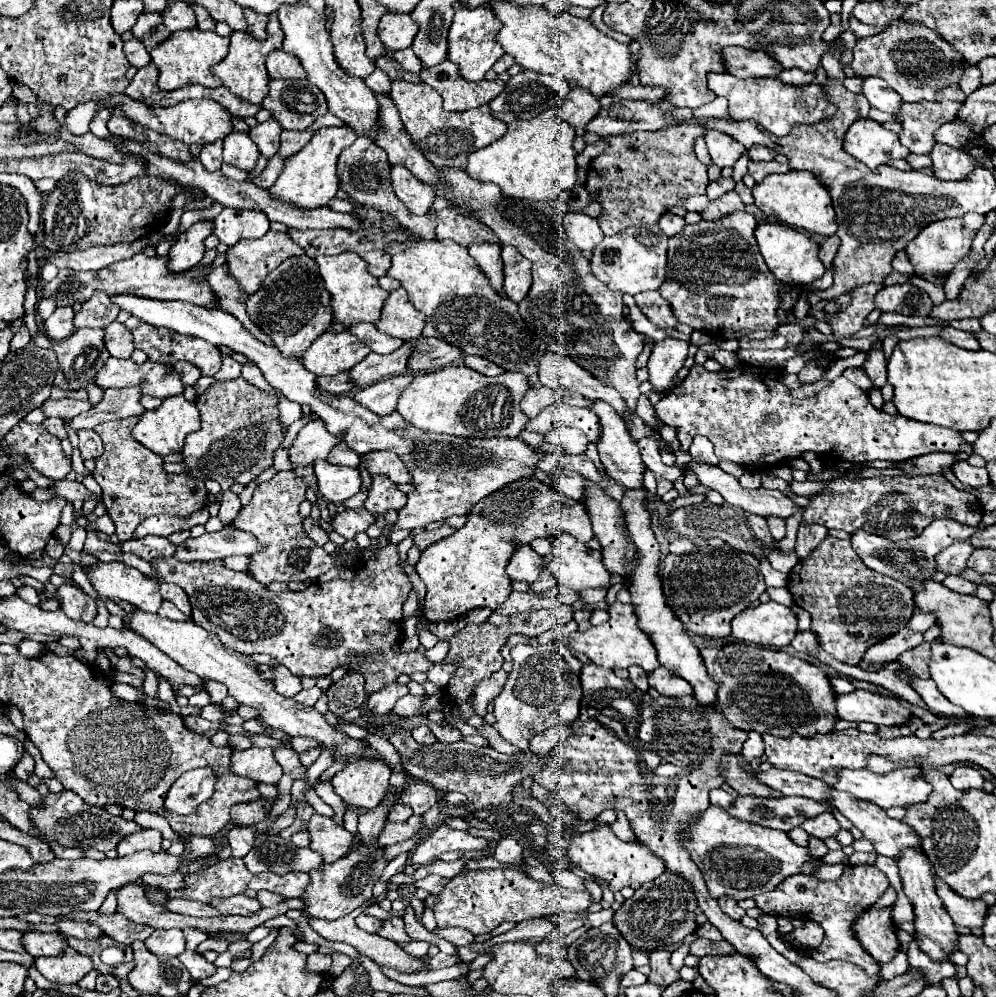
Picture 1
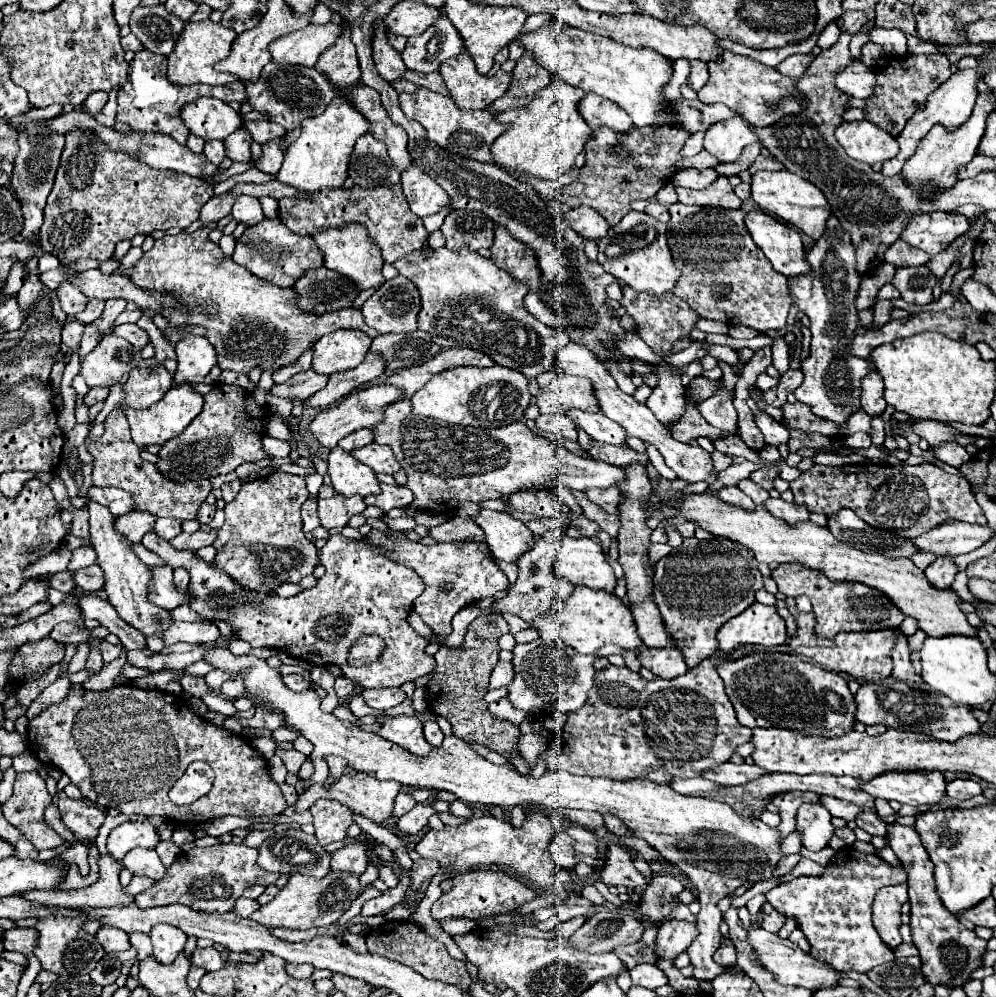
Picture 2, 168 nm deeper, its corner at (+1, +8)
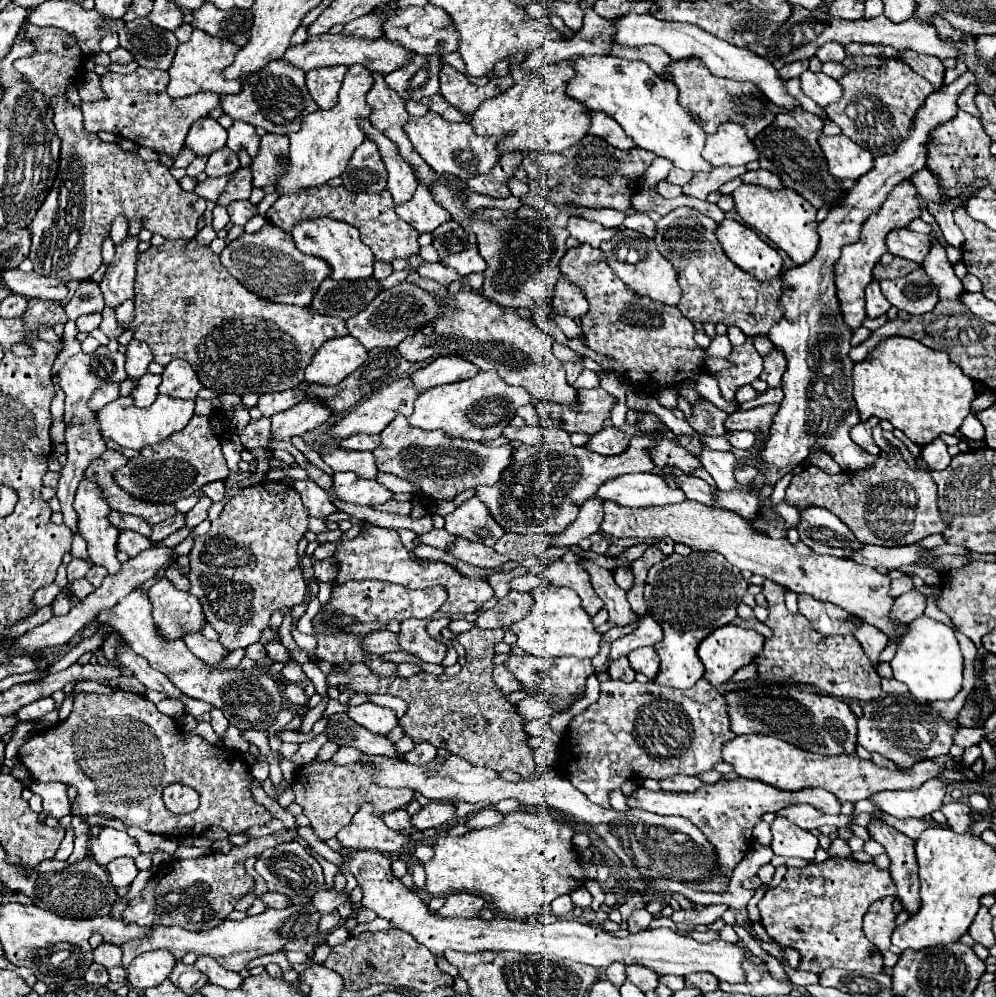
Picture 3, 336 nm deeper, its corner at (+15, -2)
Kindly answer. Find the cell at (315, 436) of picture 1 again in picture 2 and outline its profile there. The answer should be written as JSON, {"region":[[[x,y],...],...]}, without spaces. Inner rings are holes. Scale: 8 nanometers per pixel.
{"region":[[[379,384],[379,386],[369,386],[369,388],[361,388],[361,390],[355,390],[351,392],[345,400],[329,406],[329,408],[323,408],[315,418],[313,422],[309,424],[309,430],[313,432],[315,440],[325,446],[325,448],[335,448],[337,442],[359,430],[359,428],[367,428],[371,424],[377,424],[381,420],[381,408],[387,406],[387,404],[393,404],[395,400],[399,400],[399,390],[397,388],[391,388],[391,386],[385,386],[385,384]]]}

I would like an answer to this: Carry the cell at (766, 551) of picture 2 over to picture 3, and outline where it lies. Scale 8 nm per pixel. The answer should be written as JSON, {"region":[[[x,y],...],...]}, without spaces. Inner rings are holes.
{"region":[[[611,500],[605,502],[605,522],[601,524],[601,530],[611,534],[613,538],[629,538],[629,536],[639,536],[639,538],[671,538],[673,542],[681,542],[685,546],[689,546],[691,550],[715,550],[719,554],[723,554],[727,558],[727,562],[739,570],[749,570],[751,574],[759,574],[763,578],[769,578],[777,584],[781,584],[783,588],[795,592],[795,594],[809,594],[817,600],[823,602],[833,602],[839,608],[847,610],[851,616],[857,616],[859,620],[865,620],[867,624],[875,626],[877,630],[881,630],[887,636],[893,634],[901,634],[901,630],[895,628],[895,624],[887,618],[889,610],[893,606],[893,598],[887,596],[889,592],[889,578],[885,574],[879,574],[877,570],[869,568],[869,566],[861,566],[855,562],[849,562],[845,558],[835,558],[835,556],[817,556],[813,550],[809,550],[809,546],[805,546],[803,542],[799,544],[789,544],[789,540],[773,540],[765,534],[757,534],[749,522],[741,516],[737,516],[735,512],[729,510],[717,510],[699,502],[691,502],[685,500],[681,504],[671,504],[671,506],[649,506],[649,508],[625,508],[619,506]]]}

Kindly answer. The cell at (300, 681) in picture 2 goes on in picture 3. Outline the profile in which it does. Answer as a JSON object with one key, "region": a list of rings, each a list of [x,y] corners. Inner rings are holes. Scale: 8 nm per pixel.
{"region":[[[287,684],[283,694],[295,706],[307,706],[309,704],[309,696],[305,694],[305,688],[301,684]]]}

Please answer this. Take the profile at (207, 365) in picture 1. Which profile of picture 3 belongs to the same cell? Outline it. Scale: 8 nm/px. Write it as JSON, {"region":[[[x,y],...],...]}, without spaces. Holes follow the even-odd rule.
{"region":[[[173,360],[169,366],[165,366],[163,382],[159,386],[161,394],[169,394],[173,398],[183,400],[195,400],[197,392],[201,390],[201,382],[195,374],[195,370],[185,360]]]}

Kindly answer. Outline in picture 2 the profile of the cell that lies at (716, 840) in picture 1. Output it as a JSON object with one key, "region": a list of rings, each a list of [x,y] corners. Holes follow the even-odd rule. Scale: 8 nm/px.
{"region":[[[211,646],[203,654],[203,662],[213,668],[225,670],[231,678],[237,674],[243,676],[245,692],[259,704],[265,706],[285,718],[285,724],[305,736],[315,744],[311,758],[315,766],[315,774],[311,782],[327,780],[327,764],[323,756],[341,756],[349,762],[351,768],[373,772],[379,780],[397,780],[411,788],[429,788],[429,790],[447,790],[453,792],[463,802],[481,802],[495,804],[501,808],[511,808],[517,804],[543,804],[551,808],[579,808],[579,810],[597,810],[601,814],[619,816],[635,836],[643,838],[651,848],[655,848],[663,858],[675,862],[697,888],[697,898],[701,902],[701,912],[697,914],[697,930],[699,936],[687,948],[691,956],[691,964],[695,966],[693,978],[697,980],[713,980],[723,970],[713,962],[713,952],[721,944],[719,932],[719,908],[717,902],[729,894],[733,894],[745,882],[759,882],[763,878],[771,878],[775,872],[781,854],[781,834],[777,828],[769,828],[757,818],[739,816],[729,804],[703,798],[703,796],[687,796],[679,794],[669,786],[655,784],[651,780],[629,780],[615,782],[605,778],[585,778],[573,776],[565,770],[545,772],[541,778],[523,776],[507,766],[497,766],[473,752],[467,742],[461,738],[447,734],[443,744],[433,752],[433,756],[419,758],[411,756],[397,744],[383,740],[379,734],[365,732],[351,722],[339,720],[335,714],[327,714],[321,710],[321,698],[315,690],[293,692],[289,690],[281,674],[271,668],[265,660],[255,654],[237,656],[223,646]]]}

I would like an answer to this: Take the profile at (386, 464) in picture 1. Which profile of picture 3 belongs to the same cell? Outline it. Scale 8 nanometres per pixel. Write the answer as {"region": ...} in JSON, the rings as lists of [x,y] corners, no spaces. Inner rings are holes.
{"region":[[[323,446],[321,458],[327,466],[331,466],[335,472],[355,472],[365,478],[377,476],[375,458],[371,452],[355,452],[355,450],[343,450],[339,446]]]}

